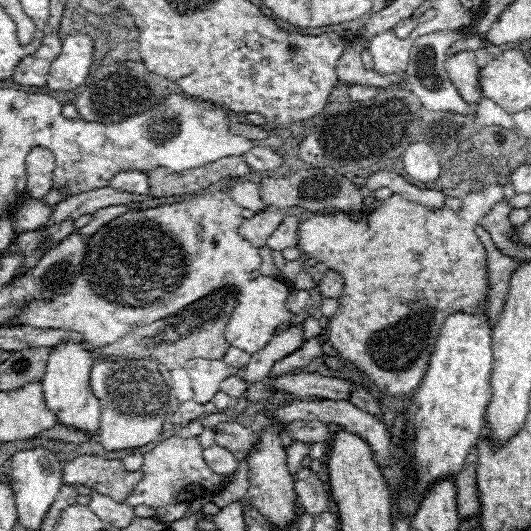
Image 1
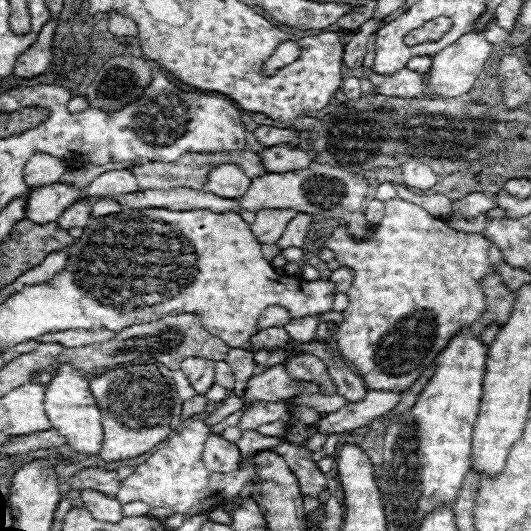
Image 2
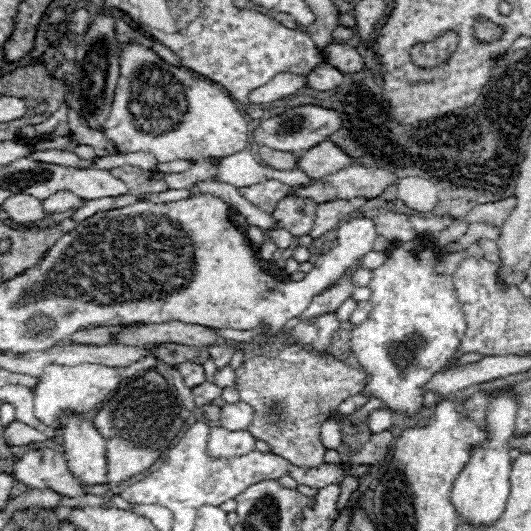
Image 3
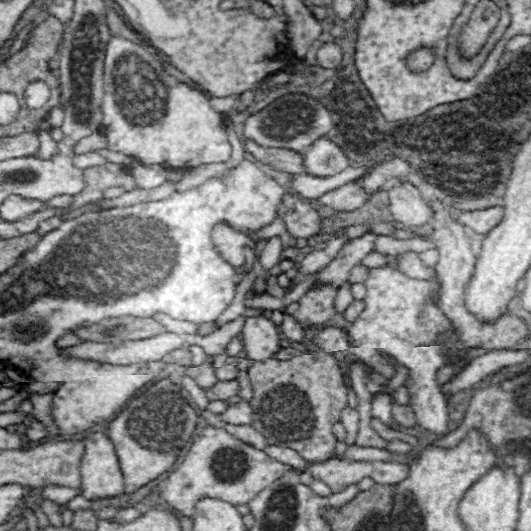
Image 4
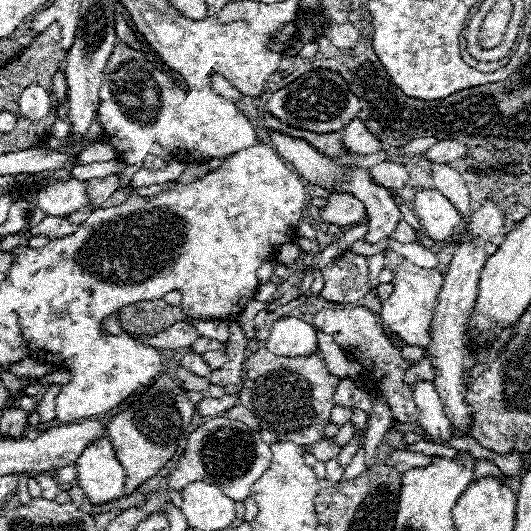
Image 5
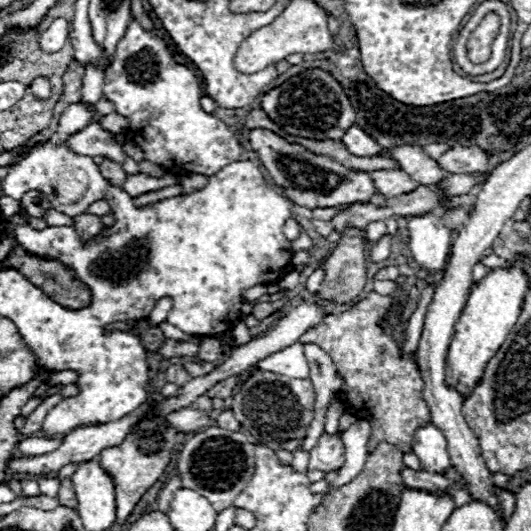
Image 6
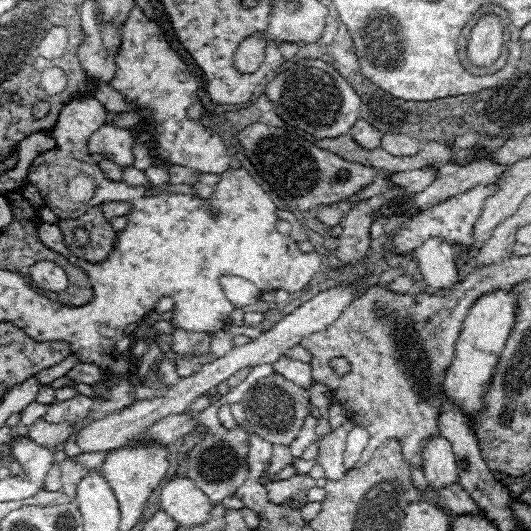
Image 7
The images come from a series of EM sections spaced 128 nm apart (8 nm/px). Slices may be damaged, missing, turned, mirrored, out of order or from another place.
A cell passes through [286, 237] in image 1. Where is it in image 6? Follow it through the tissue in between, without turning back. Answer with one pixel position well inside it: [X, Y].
[389, 183]

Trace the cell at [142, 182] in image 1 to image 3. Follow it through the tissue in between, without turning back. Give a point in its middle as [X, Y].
[26, 176]

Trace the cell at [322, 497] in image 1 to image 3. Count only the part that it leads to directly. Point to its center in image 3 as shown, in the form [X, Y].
[291, 396]

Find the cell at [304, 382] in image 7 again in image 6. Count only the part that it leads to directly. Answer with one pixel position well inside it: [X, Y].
[291, 361]

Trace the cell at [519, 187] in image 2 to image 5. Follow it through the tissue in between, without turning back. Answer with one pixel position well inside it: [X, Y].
[516, 213]

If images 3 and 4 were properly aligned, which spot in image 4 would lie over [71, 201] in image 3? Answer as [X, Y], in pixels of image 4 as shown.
[59, 202]

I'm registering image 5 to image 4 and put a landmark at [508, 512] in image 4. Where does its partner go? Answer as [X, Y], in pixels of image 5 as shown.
[506, 501]

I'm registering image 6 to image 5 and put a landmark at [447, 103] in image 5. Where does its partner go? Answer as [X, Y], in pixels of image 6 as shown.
[437, 115]

